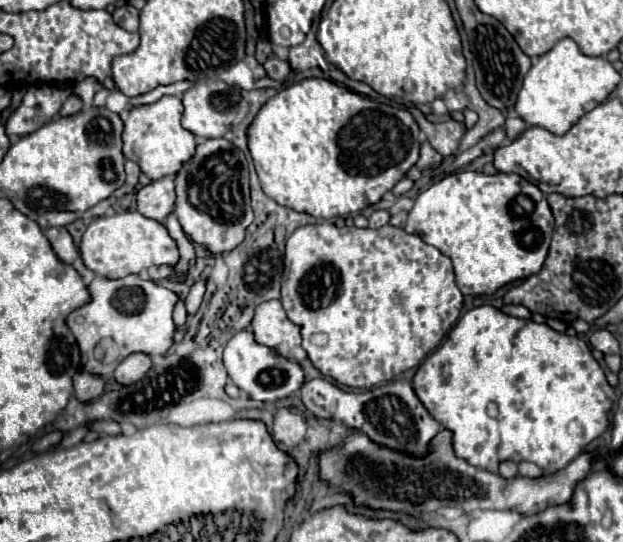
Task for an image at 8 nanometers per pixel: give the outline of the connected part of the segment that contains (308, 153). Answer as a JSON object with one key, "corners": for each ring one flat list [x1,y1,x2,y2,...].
{"corners":[[306,78,266,100,248,126,248,150,264,194,296,212,336,218,356,214,390,192,416,164,418,136,420,128,406,108,376,102,326,78]]}

